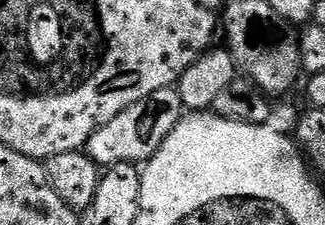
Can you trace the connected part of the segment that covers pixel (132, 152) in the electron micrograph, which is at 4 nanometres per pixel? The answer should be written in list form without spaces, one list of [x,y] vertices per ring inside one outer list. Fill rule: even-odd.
[[[179,88],[154,91],[154,95],[126,107],[126,111],[114,115],[110,123],[100,127],[88,140],[86,151],[90,159],[94,159],[94,163],[101,167],[139,166],[149,161],[158,151],[158,147],[166,143],[166,139],[178,127],[180,118],[185,116],[185,113]]]

